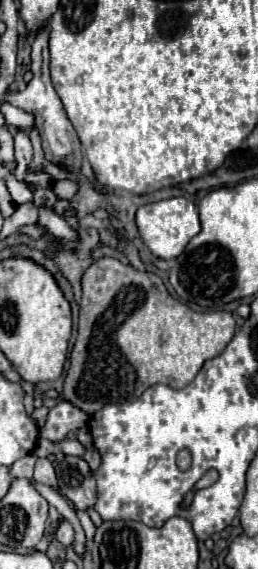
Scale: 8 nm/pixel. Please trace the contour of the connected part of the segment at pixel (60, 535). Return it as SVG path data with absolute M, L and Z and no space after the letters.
M66 520L60 522L60 526L58 526L58 530L56 530L56 540L58 540L60 544L64 544L64 546L70 546L70 544L74 542L74 530L72 530L70 522L66 522Z

